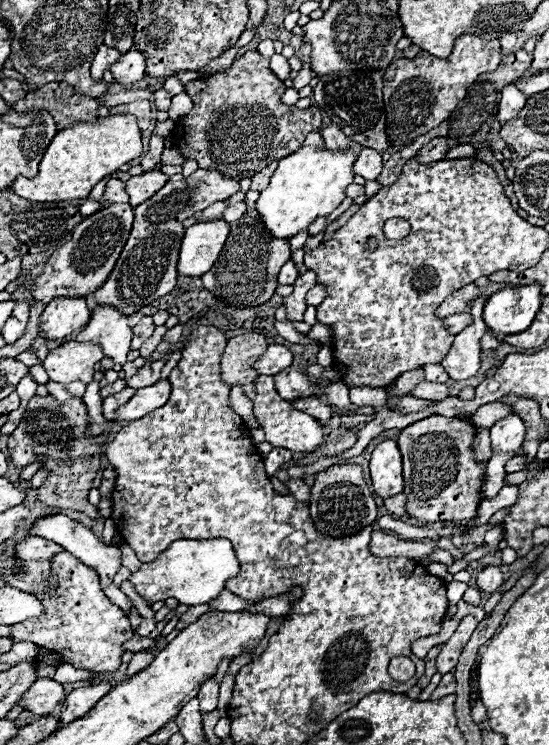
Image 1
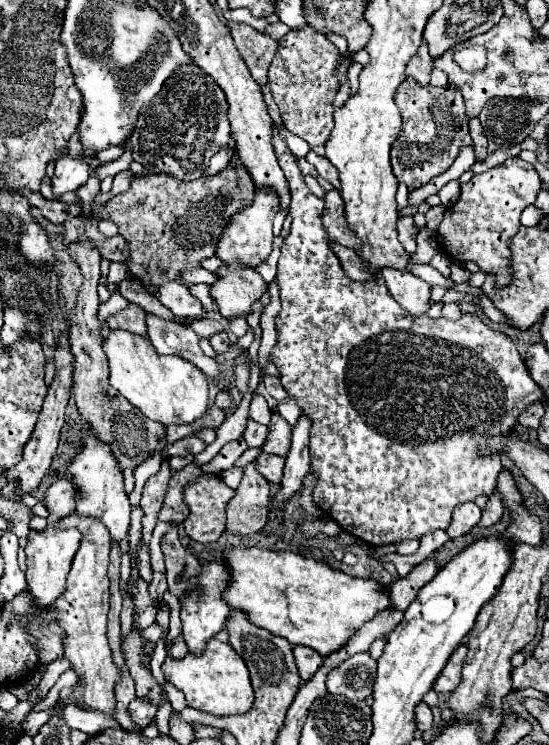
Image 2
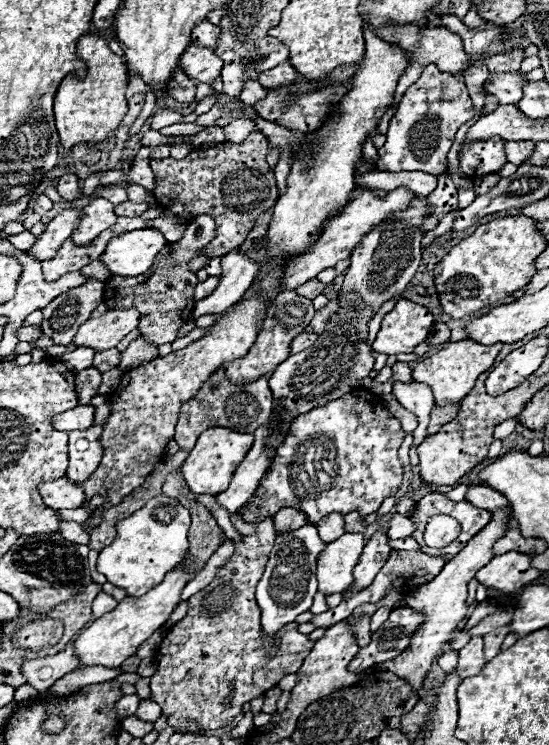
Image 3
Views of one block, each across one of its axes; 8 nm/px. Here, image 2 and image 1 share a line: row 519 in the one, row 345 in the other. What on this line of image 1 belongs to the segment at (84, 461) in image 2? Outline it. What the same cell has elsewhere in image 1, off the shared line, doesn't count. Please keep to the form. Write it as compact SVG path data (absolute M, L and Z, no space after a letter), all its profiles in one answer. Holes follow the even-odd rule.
M96 306L86 328L76 336L78 342L98 344L106 356L114 362L124 364L130 350L132 328L128 326L128 316L112 310L110 306Z

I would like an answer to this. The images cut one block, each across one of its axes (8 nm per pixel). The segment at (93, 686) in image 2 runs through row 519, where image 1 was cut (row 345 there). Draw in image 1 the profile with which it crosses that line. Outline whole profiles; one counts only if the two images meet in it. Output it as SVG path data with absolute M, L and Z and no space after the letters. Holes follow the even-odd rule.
M70 340L64 346L54 348L48 358L44 360L44 370L48 372L50 380L58 384L70 382L92 382L94 366L100 362L104 354L100 354L100 346L80 344Z

